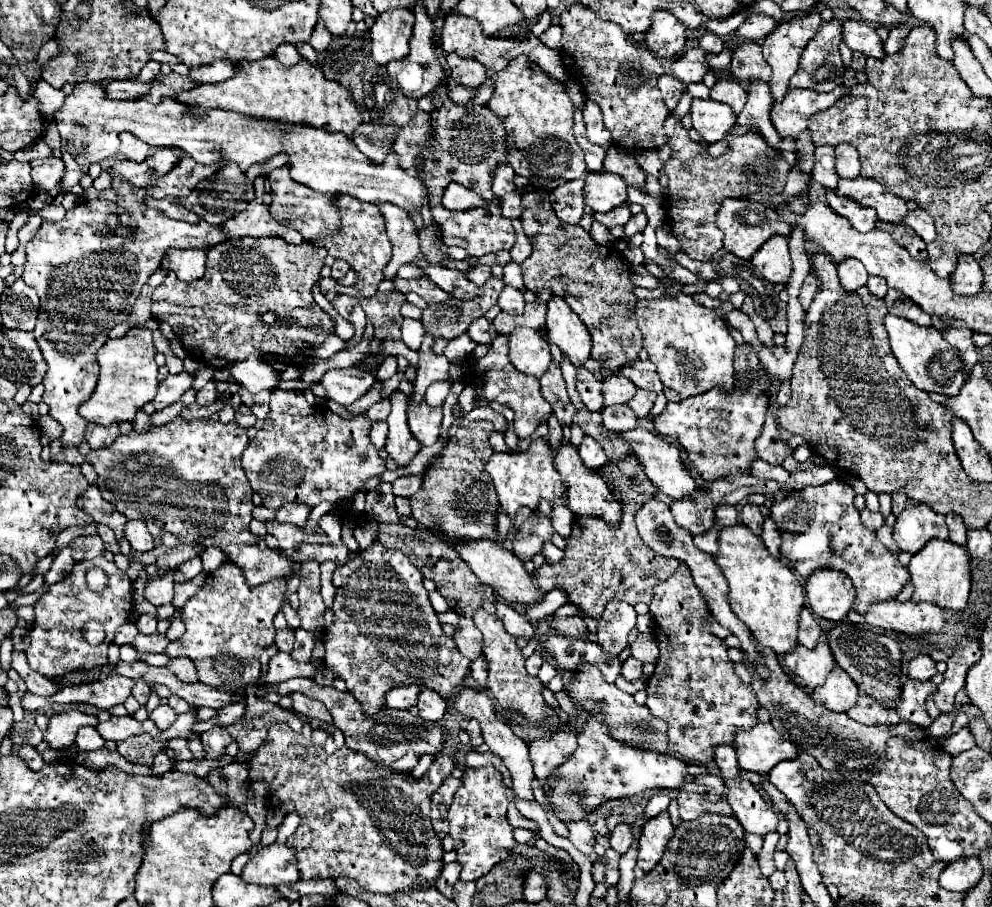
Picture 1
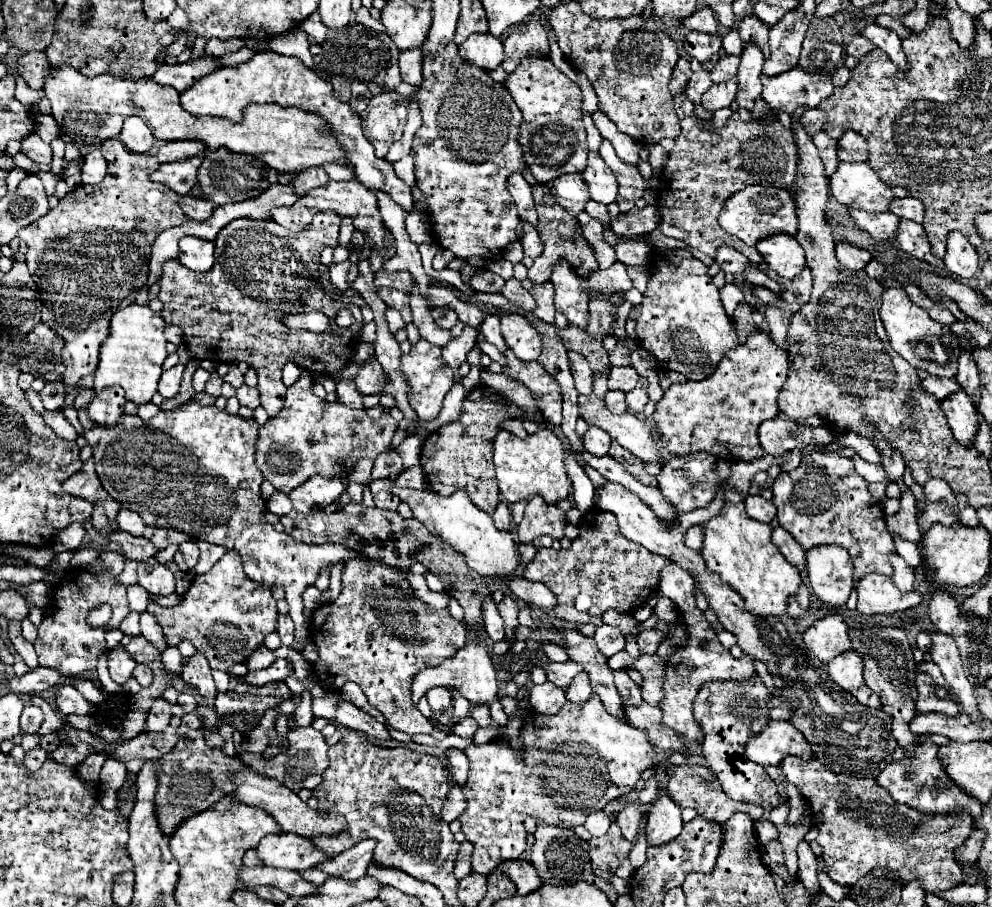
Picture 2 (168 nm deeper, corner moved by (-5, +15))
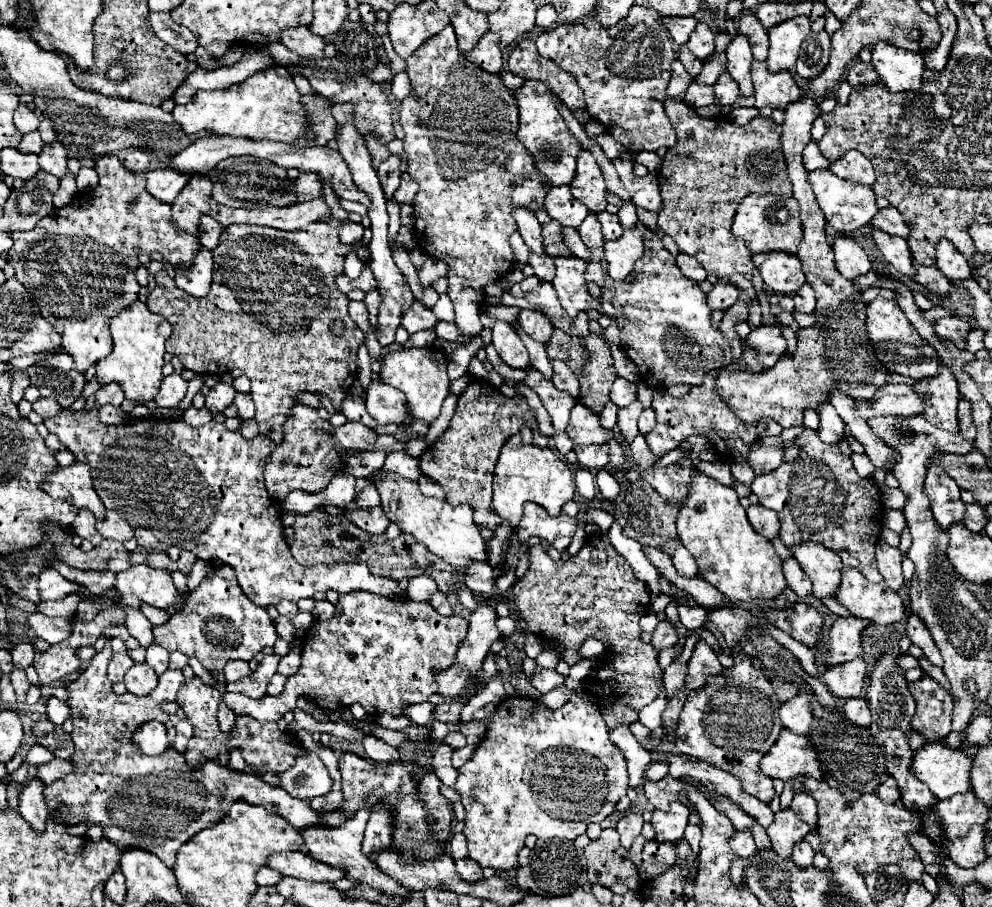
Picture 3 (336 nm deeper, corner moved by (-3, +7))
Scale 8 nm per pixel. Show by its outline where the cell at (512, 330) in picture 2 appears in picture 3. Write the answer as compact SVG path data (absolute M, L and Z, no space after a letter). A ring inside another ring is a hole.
M497 320L493 326L493 346L501 360L511 368L529 368L529 354L511 324Z

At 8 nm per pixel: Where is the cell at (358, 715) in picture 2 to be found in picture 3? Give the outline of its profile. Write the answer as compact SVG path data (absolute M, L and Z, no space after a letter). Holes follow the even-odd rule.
M365 736L363 746L367 752L367 758L373 762L397 762L399 760L399 752L395 746L389 746L387 742L377 740L373 736Z

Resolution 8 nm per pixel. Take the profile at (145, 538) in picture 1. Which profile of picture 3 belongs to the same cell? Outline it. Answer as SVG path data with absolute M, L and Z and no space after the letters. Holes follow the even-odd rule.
M105 512L105 520L97 522L95 528L103 538L109 538L109 540L125 542L133 538L133 528L117 512Z

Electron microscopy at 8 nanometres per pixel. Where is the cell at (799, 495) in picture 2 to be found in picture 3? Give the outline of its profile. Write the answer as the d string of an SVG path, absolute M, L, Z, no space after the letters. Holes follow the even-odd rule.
M803 428L795 440L801 444L795 462L783 462L767 476L755 476L751 484L759 504L779 514L781 542L787 548L801 540L819 542L837 552L845 566L857 568L869 582L881 582L883 578L875 564L875 546L881 534L879 488L855 472L851 458L837 444L821 442L817 430Z

